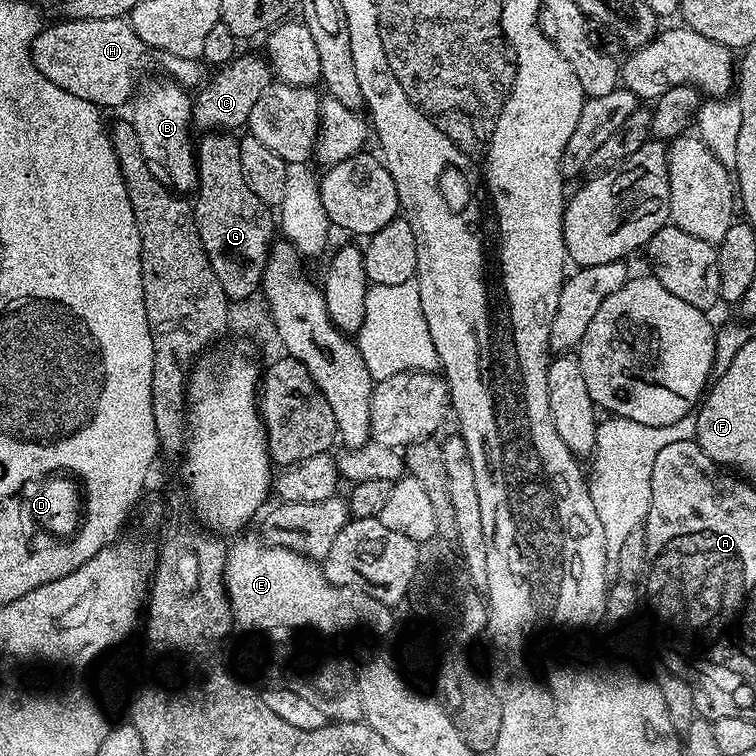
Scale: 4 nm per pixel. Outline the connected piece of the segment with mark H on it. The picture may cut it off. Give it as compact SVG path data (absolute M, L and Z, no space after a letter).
M88 18L86 20L61 19L60 24L43 27L32 43L32 64L54 86L62 86L74 98L86 98L86 102L101 110L120 108L133 99L137 91L136 79L148 64L150 49L134 34L127 19Z

